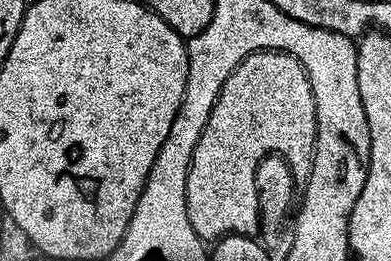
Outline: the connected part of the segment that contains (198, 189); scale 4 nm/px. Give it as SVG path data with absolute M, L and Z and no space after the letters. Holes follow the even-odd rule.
M245 60L245 76L241 76L241 80L233 80L233 96L219 94L191 158L185 183L191 230L195 230L202 242L216 242L229 235L253 236L261 228L260 200L256 188L256 168L261 160L269 153L280 153L289 164L294 181L303 186L311 178L316 145L315 98L311 82L299 61L293 64L248 64ZM253 68L257 68L257 72L265 72L265 68L269 68L269 76L249 76Z

